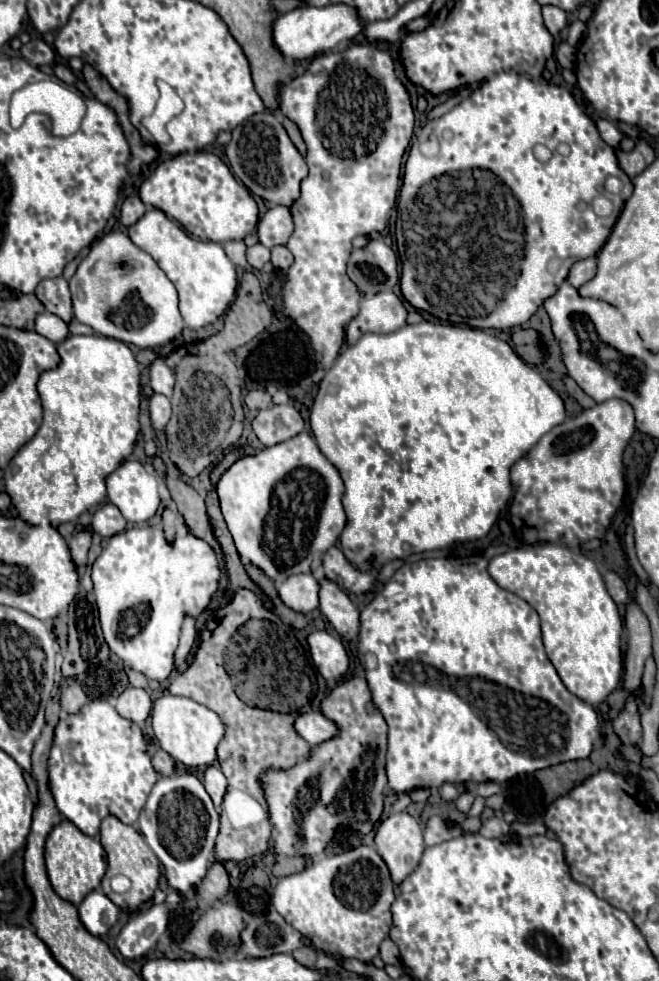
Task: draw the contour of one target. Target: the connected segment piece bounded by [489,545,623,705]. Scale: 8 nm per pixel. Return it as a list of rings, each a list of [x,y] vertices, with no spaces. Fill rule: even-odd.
[[[535,545],[523,549],[511,549],[503,555],[497,555],[489,561],[489,575],[493,581],[525,599],[541,617],[541,631],[543,631],[543,645],[549,661],[557,669],[559,677],[563,679],[565,687],[583,699],[589,705],[599,705],[607,699],[607,695],[619,685],[621,681],[621,633],[623,633],[623,619],[619,615],[619,607],[613,603],[611,595],[607,593],[605,579],[599,573],[595,561],[583,553],[571,551],[569,547],[561,545]]]

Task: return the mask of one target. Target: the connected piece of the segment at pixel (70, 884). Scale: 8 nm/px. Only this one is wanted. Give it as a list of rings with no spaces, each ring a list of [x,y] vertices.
[[[63,819],[49,833],[45,841],[45,865],[47,865],[47,875],[55,893],[73,905],[79,905],[89,891],[99,889],[101,877],[107,871],[105,849],[99,843],[99,839],[85,835],[69,819]]]

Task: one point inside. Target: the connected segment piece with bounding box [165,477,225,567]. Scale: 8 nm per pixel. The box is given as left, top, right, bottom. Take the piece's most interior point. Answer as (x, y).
(191, 505)

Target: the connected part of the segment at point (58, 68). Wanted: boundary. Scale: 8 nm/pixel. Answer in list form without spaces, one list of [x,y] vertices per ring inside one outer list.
[[[55,64],[54,73],[65,84],[75,85],[76,77],[70,68],[60,64]]]

